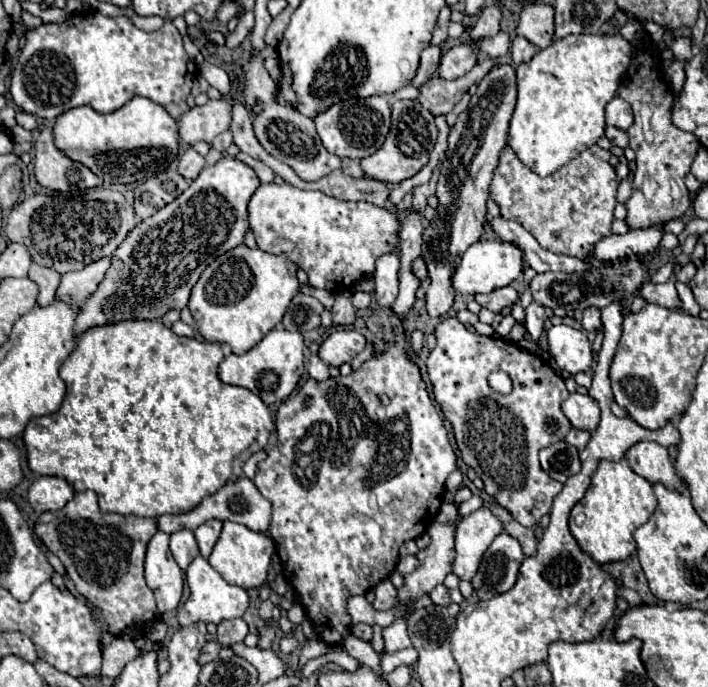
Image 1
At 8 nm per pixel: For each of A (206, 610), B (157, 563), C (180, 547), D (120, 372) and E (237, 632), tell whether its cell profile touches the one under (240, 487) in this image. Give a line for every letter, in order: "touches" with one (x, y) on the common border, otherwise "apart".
A: apart
B: touches (164, 532)
C: touches (181, 529)
D: touches (201, 501)
E: apart

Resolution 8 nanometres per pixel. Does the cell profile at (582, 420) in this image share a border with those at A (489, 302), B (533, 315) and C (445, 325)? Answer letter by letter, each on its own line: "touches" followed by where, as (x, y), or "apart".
A: apart
B: apart
C: touches (564, 414)

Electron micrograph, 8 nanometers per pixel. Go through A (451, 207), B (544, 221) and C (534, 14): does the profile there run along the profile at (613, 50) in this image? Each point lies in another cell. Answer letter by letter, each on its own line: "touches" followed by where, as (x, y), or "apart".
A: touches (515, 104)
B: touches (552, 172)
C: touches (546, 46)

